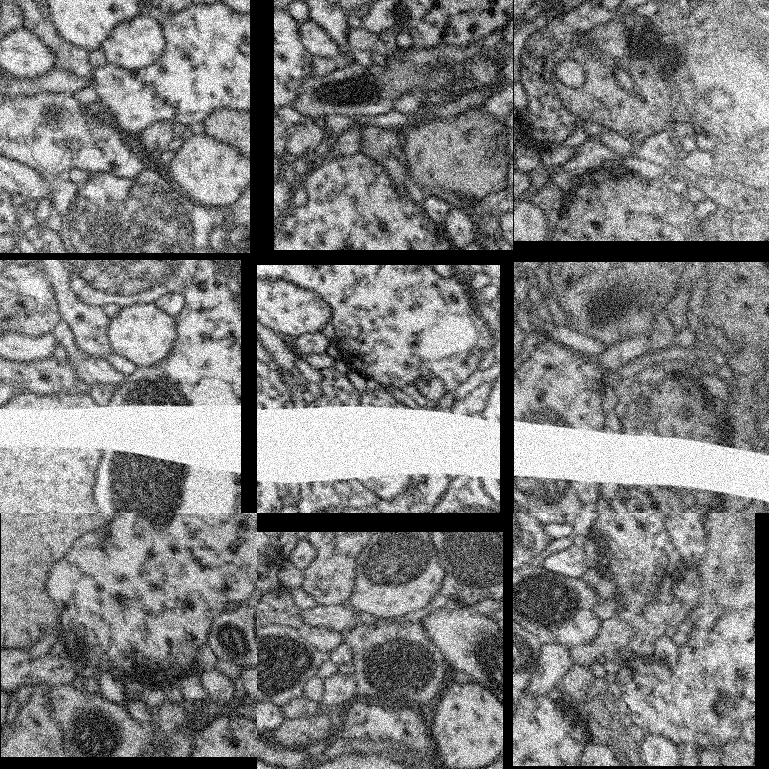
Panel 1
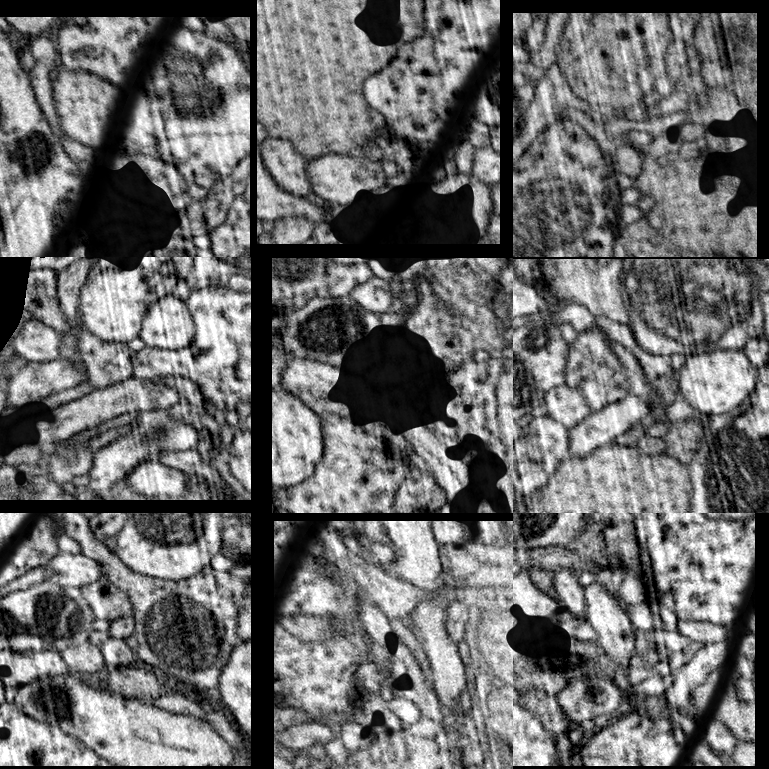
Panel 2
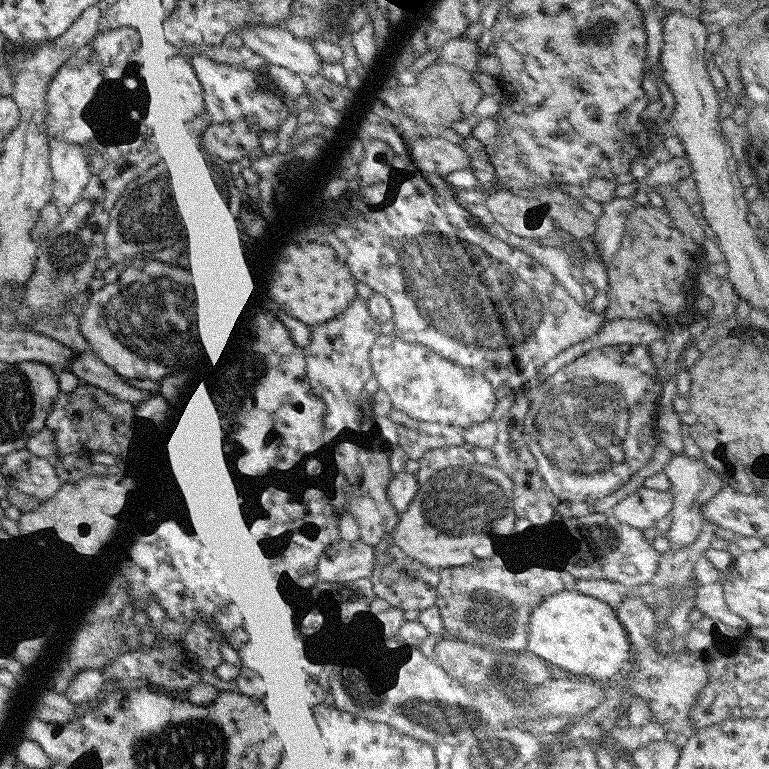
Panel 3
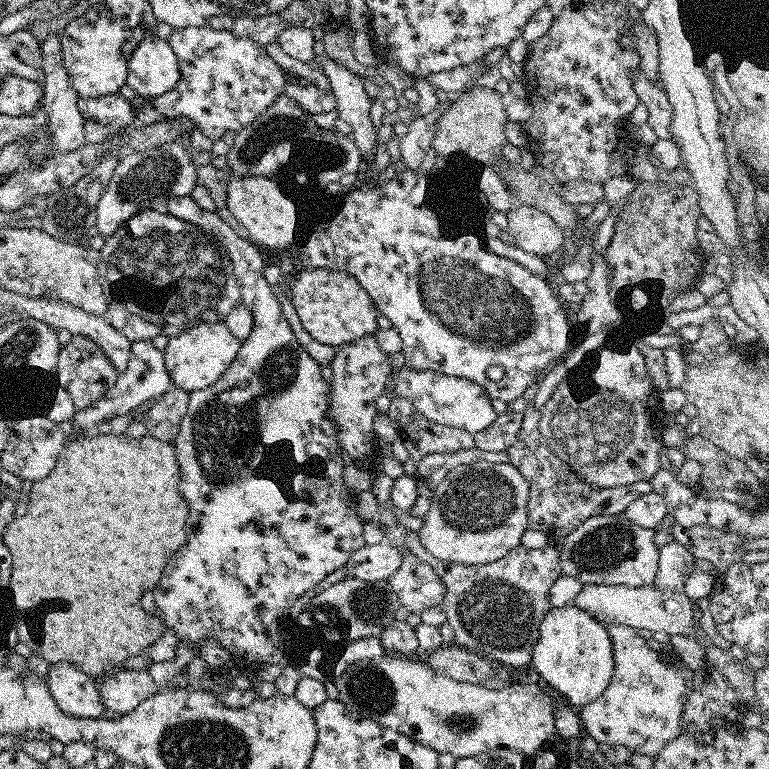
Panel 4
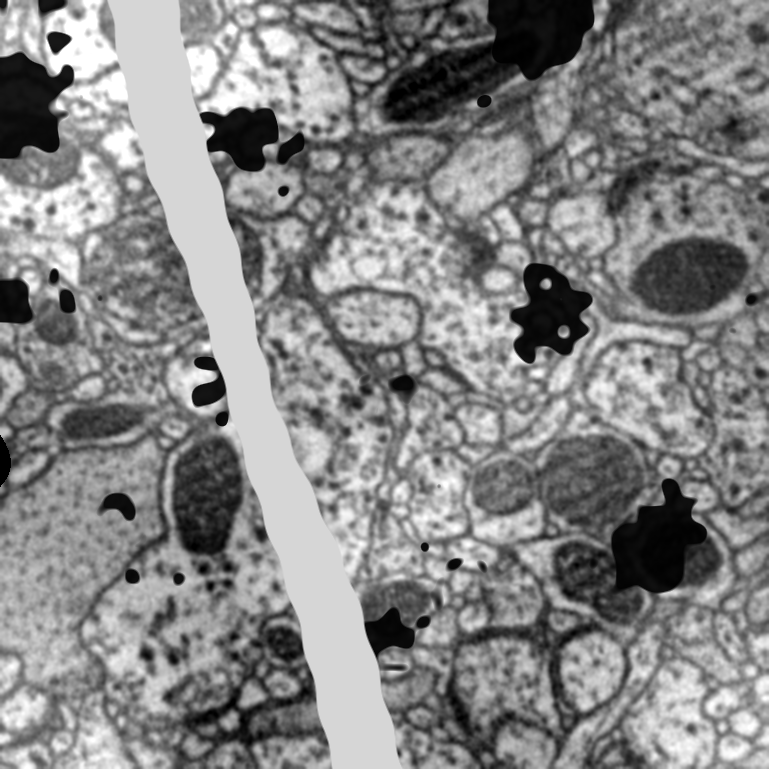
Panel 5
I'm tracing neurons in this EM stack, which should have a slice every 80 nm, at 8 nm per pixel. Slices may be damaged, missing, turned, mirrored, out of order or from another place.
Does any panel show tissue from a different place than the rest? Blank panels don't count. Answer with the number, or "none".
none

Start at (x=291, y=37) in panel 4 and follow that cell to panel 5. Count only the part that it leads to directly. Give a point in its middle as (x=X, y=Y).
(x=360, y=68)

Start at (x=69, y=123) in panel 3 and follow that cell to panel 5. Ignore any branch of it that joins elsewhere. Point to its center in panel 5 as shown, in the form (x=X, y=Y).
(x=106, y=24)

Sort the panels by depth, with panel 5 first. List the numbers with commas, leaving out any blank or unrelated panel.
5, 1, 2, 4, 3

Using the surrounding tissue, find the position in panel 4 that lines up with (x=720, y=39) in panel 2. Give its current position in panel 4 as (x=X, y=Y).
(x=753, y=238)

